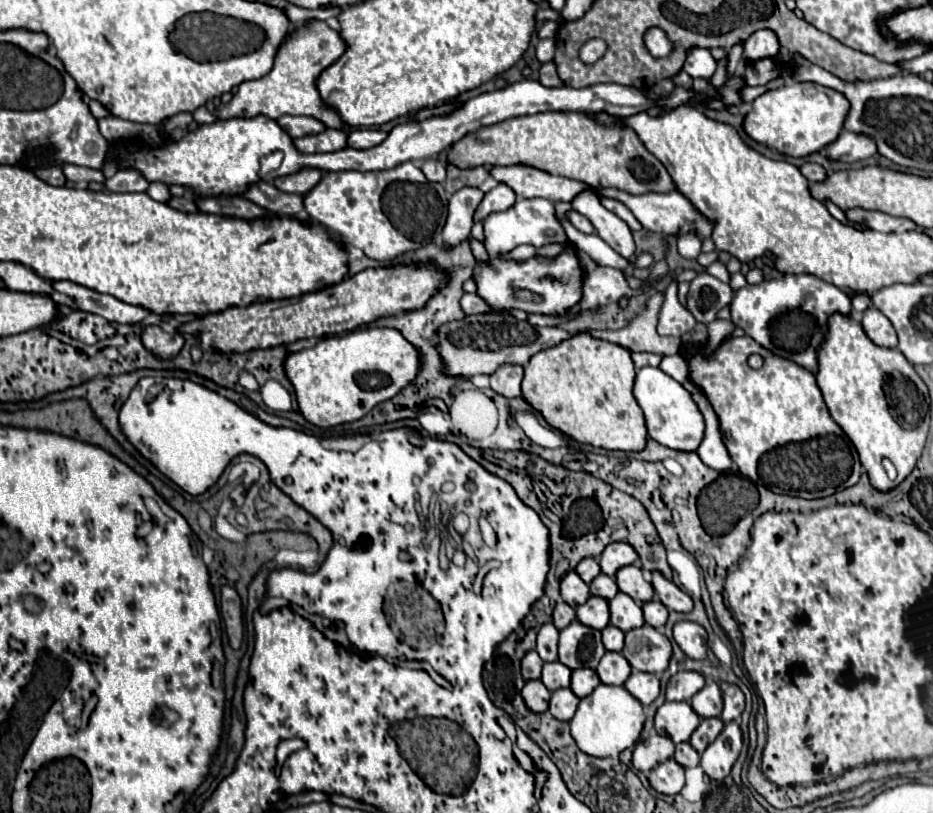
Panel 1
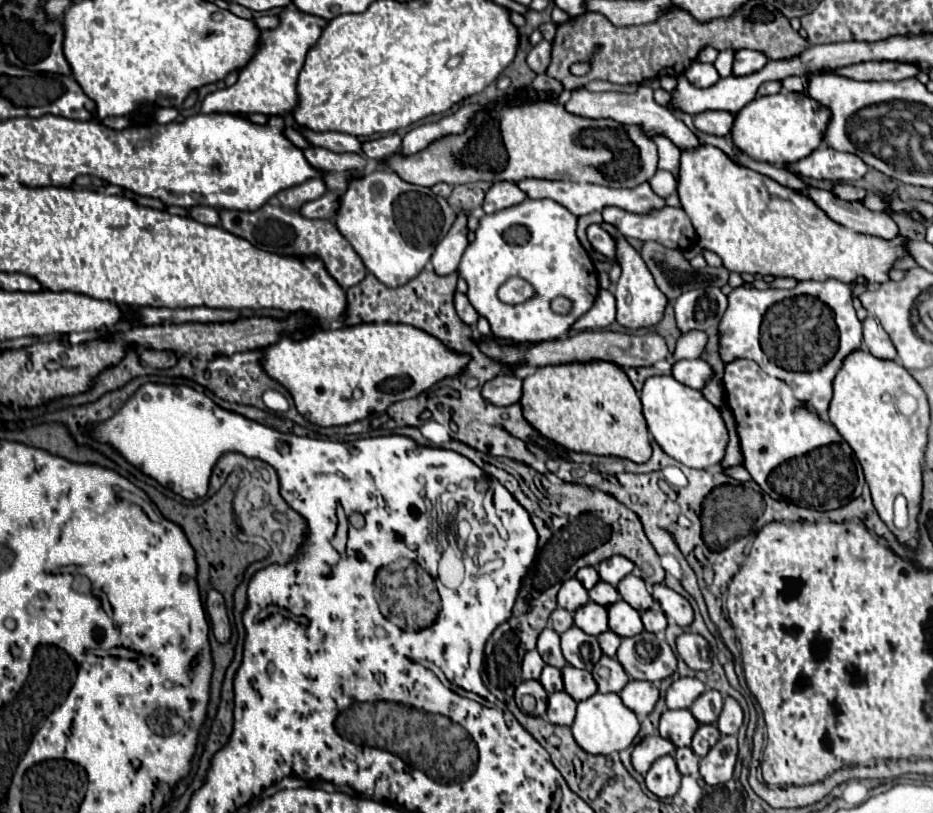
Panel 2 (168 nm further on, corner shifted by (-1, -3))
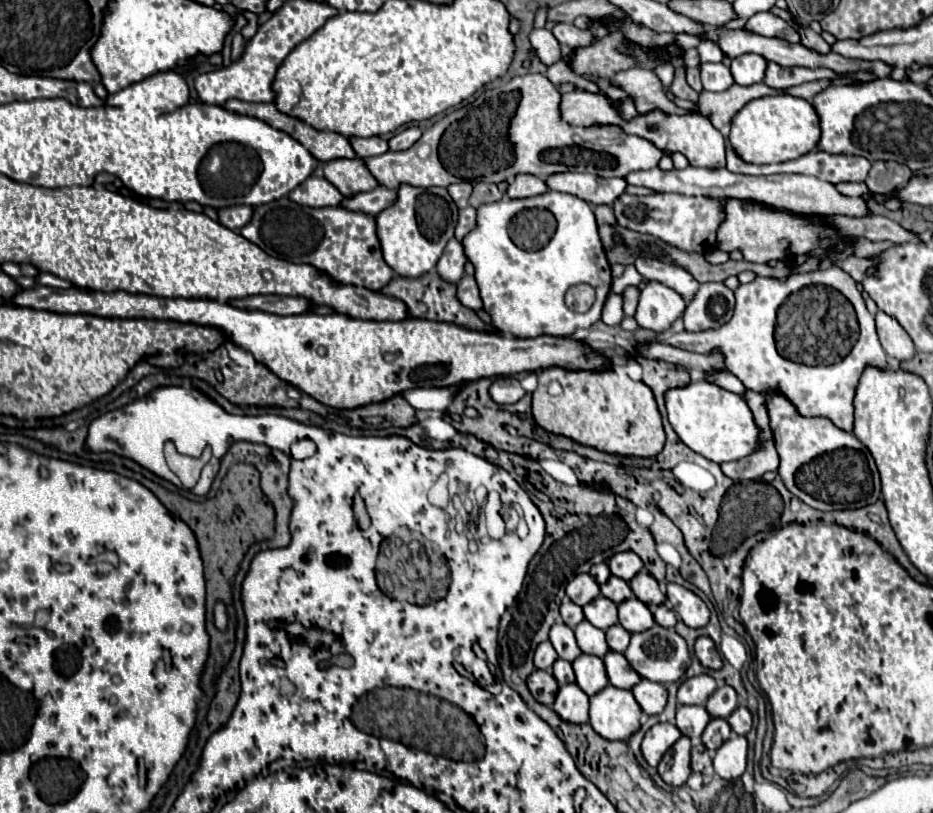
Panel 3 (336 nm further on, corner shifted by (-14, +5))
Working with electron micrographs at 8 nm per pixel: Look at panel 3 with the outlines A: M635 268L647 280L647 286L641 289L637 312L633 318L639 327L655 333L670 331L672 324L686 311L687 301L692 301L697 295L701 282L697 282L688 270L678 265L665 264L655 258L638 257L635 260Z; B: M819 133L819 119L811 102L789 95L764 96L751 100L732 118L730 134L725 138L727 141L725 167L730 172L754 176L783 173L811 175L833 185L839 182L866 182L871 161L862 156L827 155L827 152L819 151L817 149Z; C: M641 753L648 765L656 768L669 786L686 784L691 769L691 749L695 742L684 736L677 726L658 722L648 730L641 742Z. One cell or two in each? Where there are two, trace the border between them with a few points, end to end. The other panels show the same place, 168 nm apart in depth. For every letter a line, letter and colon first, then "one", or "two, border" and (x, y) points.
A: two, border (647, 281), (653, 280), (671, 287), (686, 301)
B: two, border (726, 144), (748, 163), (759, 164), (787, 161), (812, 149), (816, 149)
C: two, border (683, 735), (661, 756), (657, 767)

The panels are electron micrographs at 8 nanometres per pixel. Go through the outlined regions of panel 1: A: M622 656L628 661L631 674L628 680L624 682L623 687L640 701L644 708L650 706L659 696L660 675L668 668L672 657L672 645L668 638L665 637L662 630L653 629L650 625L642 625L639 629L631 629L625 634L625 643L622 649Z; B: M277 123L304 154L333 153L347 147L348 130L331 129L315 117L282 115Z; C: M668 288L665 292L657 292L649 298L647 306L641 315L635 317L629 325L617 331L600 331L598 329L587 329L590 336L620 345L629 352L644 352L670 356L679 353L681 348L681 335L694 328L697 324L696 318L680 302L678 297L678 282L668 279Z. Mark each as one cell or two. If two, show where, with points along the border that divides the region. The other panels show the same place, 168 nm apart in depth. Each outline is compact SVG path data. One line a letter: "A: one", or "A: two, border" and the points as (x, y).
A: two, border (631, 670), (641, 670), (659, 675)
B: two, border (329, 128), (321, 132), (300, 136), (294, 140)
C: two, border (665, 292), (661, 307), (658, 310), (656, 330), (661, 335), (675, 335), (680, 338)

